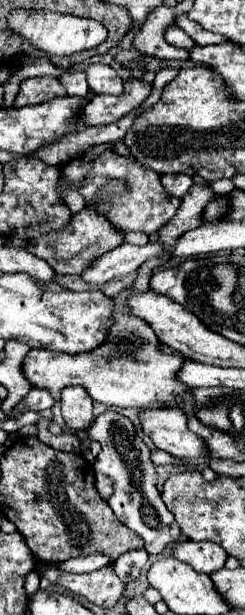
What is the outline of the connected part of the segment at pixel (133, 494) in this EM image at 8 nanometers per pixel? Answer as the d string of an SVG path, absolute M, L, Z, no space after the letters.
M106 410L92 422L88 430L80 434L82 434L82 440L90 438L102 444L102 452L94 462L94 472L104 474L112 480L114 494L108 498L108 504L122 524L126 524L130 530L134 530L138 536L144 538L146 552L160 554L164 552L166 546L172 546L174 542L178 542L180 526L160 498L160 492L156 488L158 474L154 470L154 464L150 462L150 448L138 436L132 420L128 420L116 410Z

